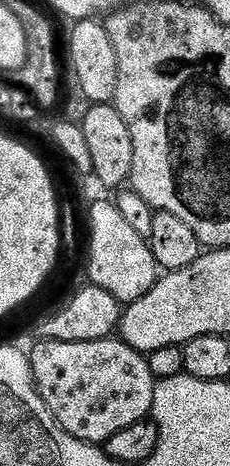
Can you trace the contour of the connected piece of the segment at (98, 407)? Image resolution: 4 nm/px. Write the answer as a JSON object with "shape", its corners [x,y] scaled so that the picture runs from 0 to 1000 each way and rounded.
{"shape":[[[522,725],[413,734],[178,730],[122,766],[161,843],[309,940],[452,957],[517,923],[652,899],[670,882],[674,818],[643,770]]]}

